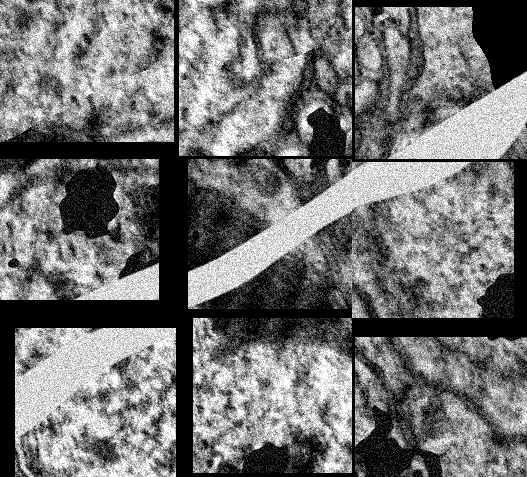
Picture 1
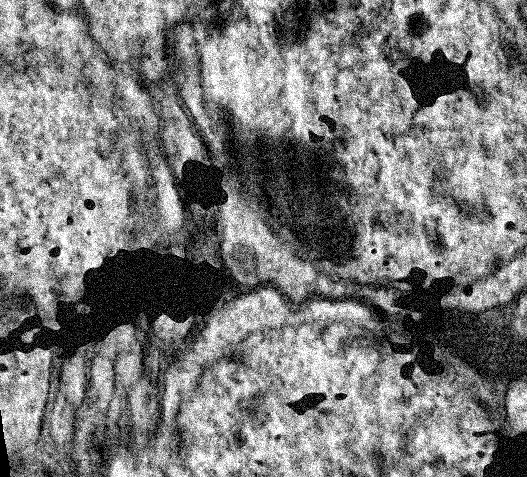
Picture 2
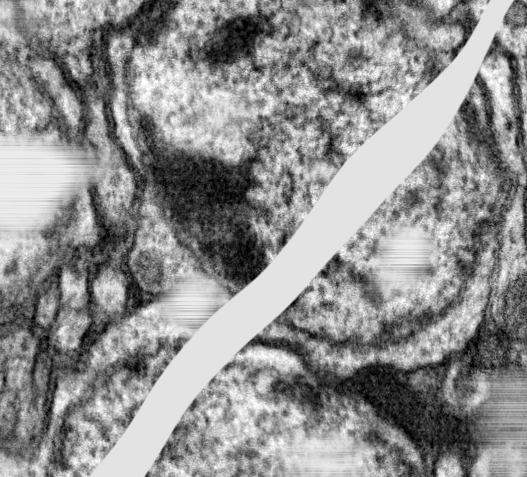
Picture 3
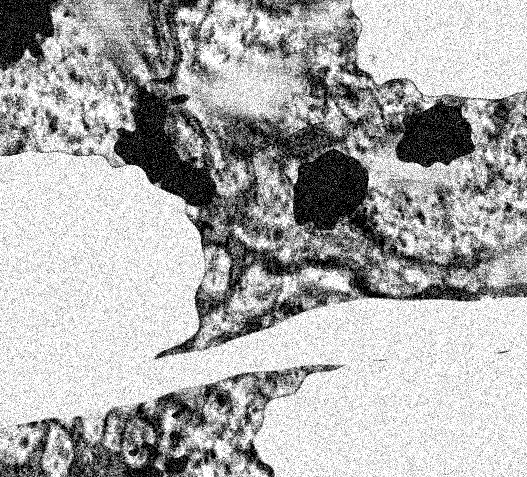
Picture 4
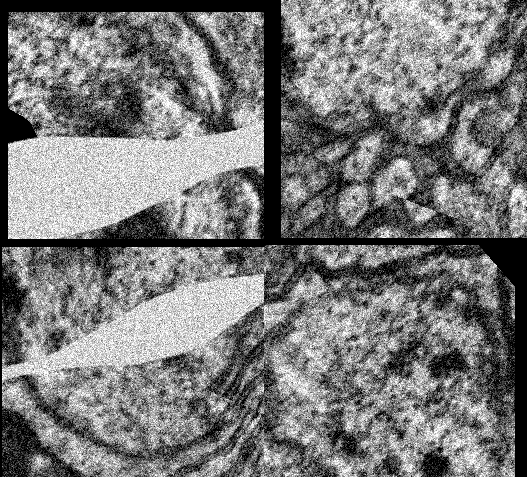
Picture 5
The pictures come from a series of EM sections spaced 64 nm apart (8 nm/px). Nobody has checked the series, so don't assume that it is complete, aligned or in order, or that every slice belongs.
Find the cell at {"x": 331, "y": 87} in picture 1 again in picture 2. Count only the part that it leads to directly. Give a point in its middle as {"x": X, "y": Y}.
{"x": 150, "y": 355}

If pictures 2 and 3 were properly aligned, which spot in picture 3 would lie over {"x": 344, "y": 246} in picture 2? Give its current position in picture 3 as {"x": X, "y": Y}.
{"x": 250, "y": 264}

